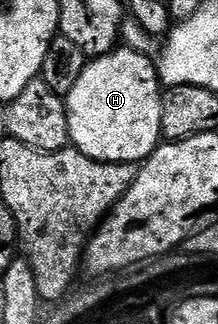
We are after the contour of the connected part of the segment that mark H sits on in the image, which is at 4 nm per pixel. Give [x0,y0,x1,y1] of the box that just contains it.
[66,46,162,164]

